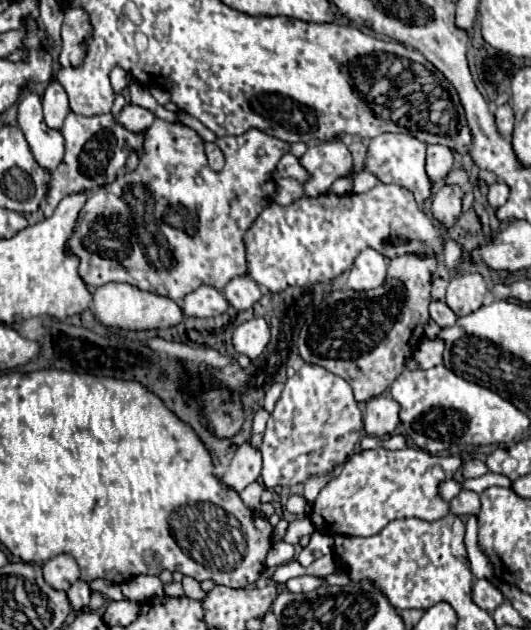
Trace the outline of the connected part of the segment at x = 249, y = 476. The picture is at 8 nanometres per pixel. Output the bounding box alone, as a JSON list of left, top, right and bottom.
[221,443,261,493]

